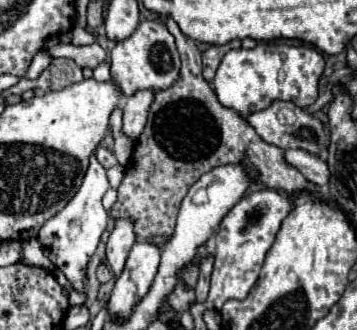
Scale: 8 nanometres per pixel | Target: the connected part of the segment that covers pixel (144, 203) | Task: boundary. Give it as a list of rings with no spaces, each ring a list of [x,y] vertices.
[[[168,18],[166,28],[176,38],[182,56],[180,78],[168,90],[154,94],[146,128],[136,140],[132,162],[126,166],[126,176],[118,188],[118,202],[110,210],[112,218],[134,220],[138,238],[168,238],[174,232],[176,212],[188,188],[204,172],[234,162],[242,162],[246,172],[266,188],[284,190],[290,196],[300,190],[310,190],[316,198],[324,198],[314,184],[310,184],[296,168],[288,166],[282,148],[266,144],[236,110],[224,108],[218,102],[214,90],[202,78],[202,58],[194,40],[184,36],[172,18]]]

